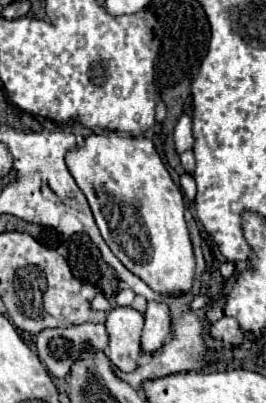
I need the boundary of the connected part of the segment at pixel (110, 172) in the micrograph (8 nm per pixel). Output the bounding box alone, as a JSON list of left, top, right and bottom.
[67,134,195,296]

